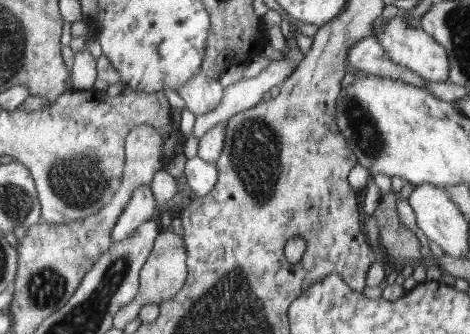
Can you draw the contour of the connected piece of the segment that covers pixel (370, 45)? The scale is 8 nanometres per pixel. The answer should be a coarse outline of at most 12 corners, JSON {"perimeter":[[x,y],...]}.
{"perimeter":[[366,36],[350,46],[353,67],[422,89],[427,80],[390,60],[382,43]]}

